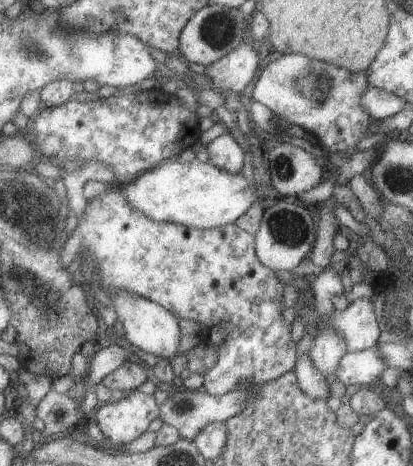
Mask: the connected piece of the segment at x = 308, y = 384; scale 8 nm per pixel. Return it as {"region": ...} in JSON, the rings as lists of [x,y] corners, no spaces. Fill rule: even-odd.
{"region":[[[311,353],[301,356],[296,371],[303,390],[309,396],[314,396],[317,400],[319,398],[325,398],[325,400],[329,400],[330,397],[333,398],[332,379],[323,370],[315,366]]]}

